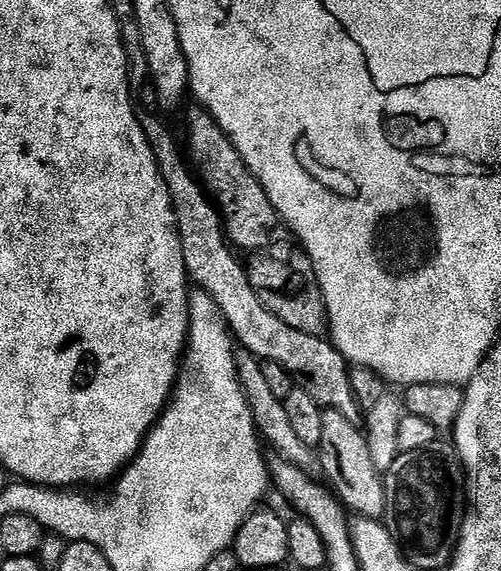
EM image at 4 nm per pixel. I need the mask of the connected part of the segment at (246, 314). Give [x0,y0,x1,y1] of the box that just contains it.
[143,126,361,423]

